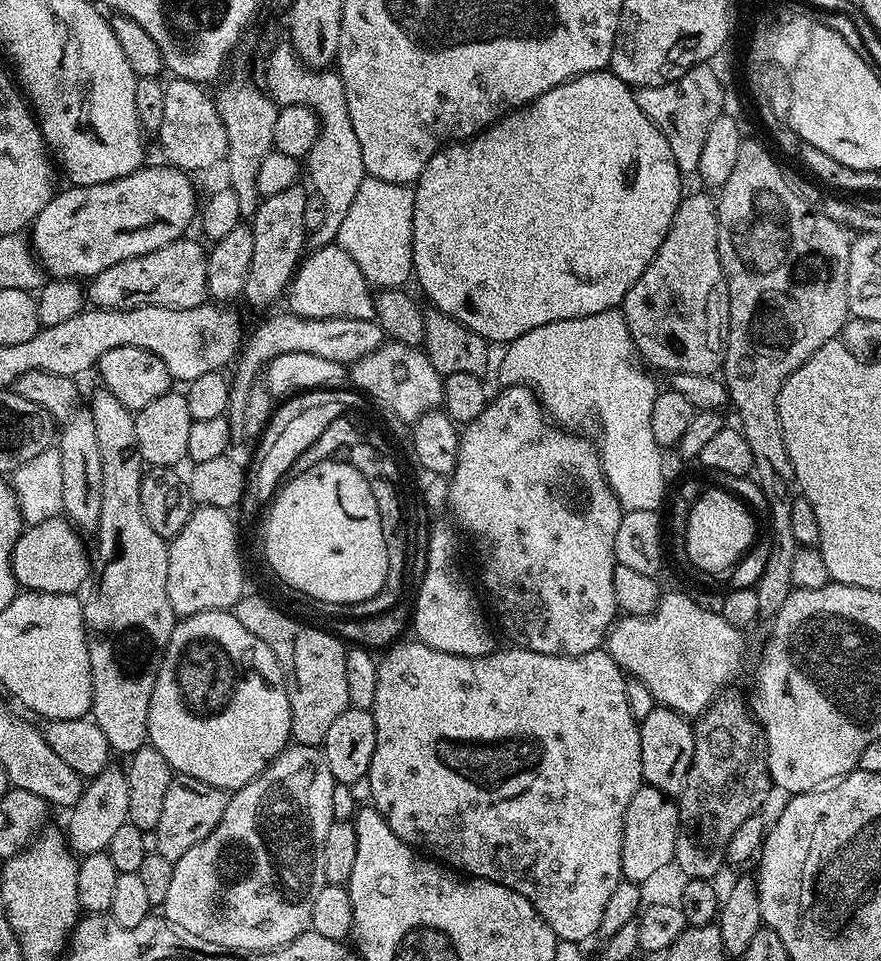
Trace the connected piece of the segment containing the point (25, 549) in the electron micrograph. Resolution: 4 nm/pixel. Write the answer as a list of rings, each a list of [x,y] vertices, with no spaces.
[[[66,518],[38,522],[25,527],[12,551],[12,569],[17,585],[29,592],[76,594],[90,580],[90,552],[84,549],[85,537]]]

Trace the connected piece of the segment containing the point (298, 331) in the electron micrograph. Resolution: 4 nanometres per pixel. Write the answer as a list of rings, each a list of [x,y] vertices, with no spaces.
[[[283,310],[277,316],[268,316],[252,333],[247,333],[242,347],[234,360],[236,373],[230,376],[230,402],[228,403],[227,417],[233,422],[240,422],[243,418],[243,407],[250,390],[257,385],[258,377],[267,368],[268,363],[278,354],[318,354],[318,358],[330,358],[350,366],[353,361],[373,352],[375,348],[385,343],[384,331],[380,329],[376,320],[362,318],[302,318],[290,310]]]

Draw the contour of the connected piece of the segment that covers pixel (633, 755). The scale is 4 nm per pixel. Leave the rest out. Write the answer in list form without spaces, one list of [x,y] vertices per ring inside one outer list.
[[[415,638],[409,640],[409,644],[393,644],[378,660],[378,690],[370,709],[376,723],[376,741],[366,777],[368,792],[372,795],[371,807],[380,811],[390,830],[410,847],[457,873],[498,882],[522,894],[522,898],[526,898],[548,923],[557,940],[585,942],[592,935],[595,937],[600,930],[606,901],[622,879],[626,806],[630,806],[630,798],[634,798],[644,784],[640,725],[630,714],[630,702],[626,702],[626,674],[606,650],[581,656],[551,656],[507,646],[501,652],[493,650],[485,656],[459,656],[434,650]]]

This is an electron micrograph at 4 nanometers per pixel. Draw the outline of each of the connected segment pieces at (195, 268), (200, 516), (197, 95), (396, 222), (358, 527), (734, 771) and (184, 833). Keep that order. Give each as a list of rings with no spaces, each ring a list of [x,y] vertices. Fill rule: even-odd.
[[[181,238],[138,258],[126,258],[114,266],[106,266],[98,275],[91,277],[86,296],[98,308],[137,308],[138,306],[158,306],[159,308],[193,308],[209,299],[206,286],[206,262],[208,254],[199,239]]]
[[[212,505],[193,507],[181,532],[170,540],[166,590],[177,617],[232,610],[245,595],[240,540],[236,537],[236,524],[231,515],[233,513],[229,509]]]
[[[172,78],[169,81],[164,84],[166,102],[158,133],[160,148],[164,151],[163,159],[173,168],[183,168],[189,174],[212,168],[216,163],[219,165],[228,152],[228,143],[226,126],[222,126],[215,99],[211,95],[207,96],[204,93],[207,91],[201,85],[189,80]]]
[[[368,176],[362,186],[358,186],[358,194],[354,194],[354,202],[350,202],[346,218],[342,218],[342,226],[338,230],[335,243],[342,250],[346,250],[346,254],[350,254],[354,262],[358,262],[358,270],[362,270],[373,289],[404,288],[407,280],[413,279],[412,231],[415,197],[415,191],[407,184],[382,182]]]
[[[333,458],[318,466],[310,466],[310,470],[305,472],[295,473],[291,478],[285,479],[281,483],[276,495],[267,505],[267,512],[268,521],[264,524],[264,556],[268,559],[273,574],[282,583],[289,584],[294,591],[301,592],[302,595],[309,596],[312,600],[321,600],[324,604],[341,604],[341,606],[357,604],[366,598],[374,598],[374,594],[378,594],[378,590],[382,590],[383,583],[386,581],[388,543],[382,536],[378,506],[375,505],[374,497],[370,494],[370,486],[367,485],[366,479],[362,478],[362,474],[352,464],[340,458]]]
[[[732,690],[725,691],[712,701],[710,707],[695,721],[694,731],[696,741],[694,742],[694,758],[690,762],[690,774],[686,774],[686,782],[683,790],[680,791],[678,797],[678,807],[680,810],[680,837],[676,840],[676,858],[675,867],[680,868],[683,874],[689,880],[712,880],[720,872],[720,867],[725,867],[728,859],[728,843],[730,838],[734,838],[734,830],[738,830],[738,826],[742,826],[742,822],[746,822],[746,818],[757,815],[761,811],[760,807],[768,800],[768,791],[773,791],[774,785],[770,774],[768,773],[768,754],[764,743],[764,730],[760,726],[759,720],[752,715],[752,709],[740,696],[735,696]]]
[[[177,775],[170,782],[170,790],[166,790],[166,798],[162,802],[162,815],[158,818],[158,826],[154,833],[154,851],[162,854],[162,858],[175,861],[190,850],[190,846],[198,846],[202,838],[218,826],[222,814],[228,805],[229,793],[218,786],[210,786],[206,782],[198,782],[198,778]]]

